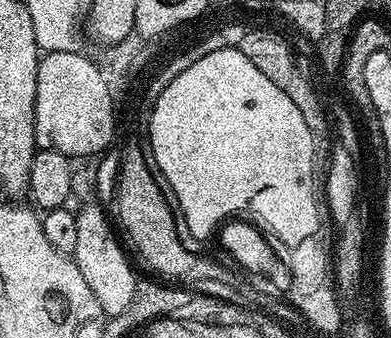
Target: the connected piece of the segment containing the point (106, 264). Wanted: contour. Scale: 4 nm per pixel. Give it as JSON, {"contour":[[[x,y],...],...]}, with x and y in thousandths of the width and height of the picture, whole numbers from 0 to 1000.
{"contour":[[[235,598],[194,627],[199,728],[189,766],[199,799],[210,799],[210,822],[220,822],[220,846],[240,858],[240,882],[251,882],[251,905],[261,905],[269,938],[284,941],[307,935],[312,917],[332,905],[353,817],[338,808],[340,772],[292,683],[292,663],[279,630],[274,639],[263,621],[269,618],[253,601]]]}

